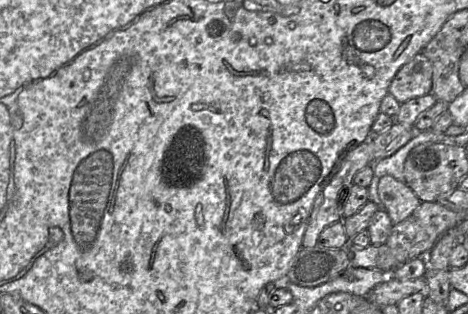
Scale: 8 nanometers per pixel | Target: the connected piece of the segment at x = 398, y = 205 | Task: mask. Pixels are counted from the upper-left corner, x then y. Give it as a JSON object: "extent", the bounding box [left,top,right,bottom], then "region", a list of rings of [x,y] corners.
{"extent":[378,175,422,225],"region":[[[391,175],[379,179],[378,196],[393,225],[408,218],[422,203],[405,182]]]}

